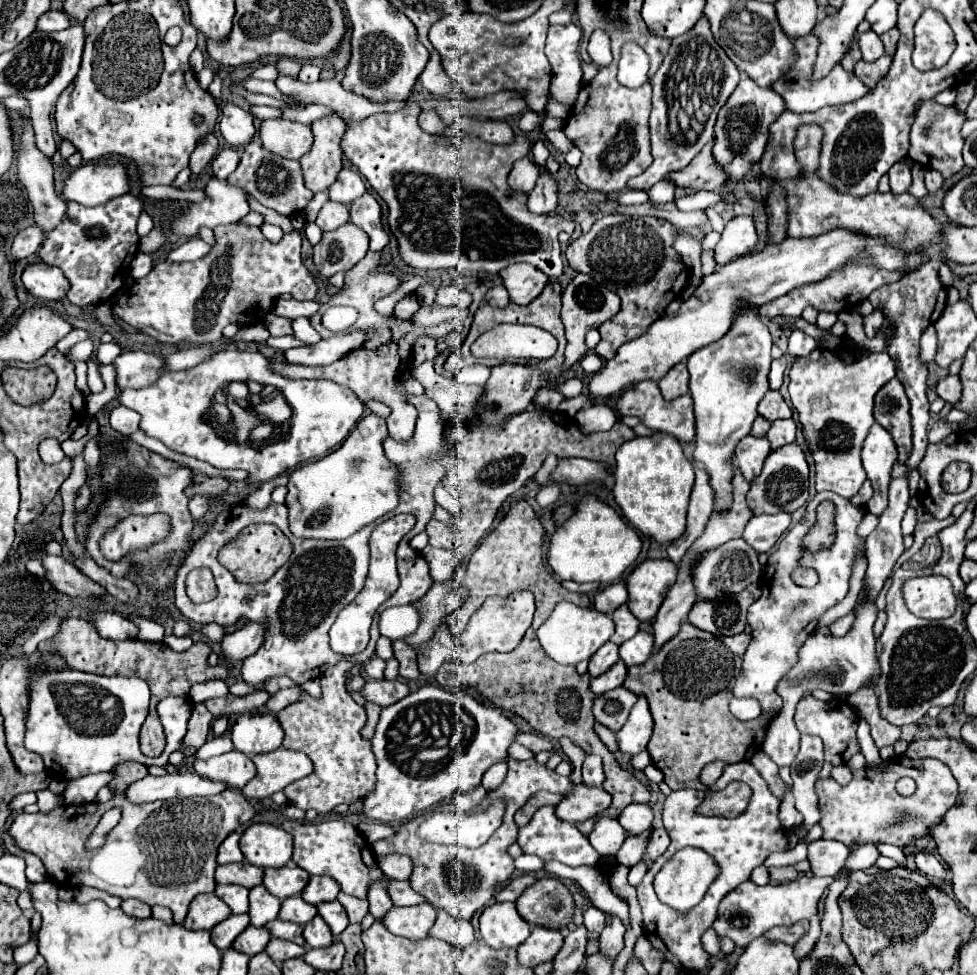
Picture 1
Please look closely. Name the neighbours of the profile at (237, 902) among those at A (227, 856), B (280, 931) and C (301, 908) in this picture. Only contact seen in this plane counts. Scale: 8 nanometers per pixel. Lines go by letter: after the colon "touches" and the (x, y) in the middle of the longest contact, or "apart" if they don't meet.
A: apart
B: apart
C: apart

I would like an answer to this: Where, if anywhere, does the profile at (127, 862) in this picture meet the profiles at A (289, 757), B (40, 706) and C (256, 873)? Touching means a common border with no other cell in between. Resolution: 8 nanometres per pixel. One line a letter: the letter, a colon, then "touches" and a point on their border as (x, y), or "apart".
A: touches (244, 796)
B: touches (128, 760)
C: touches (214, 875)

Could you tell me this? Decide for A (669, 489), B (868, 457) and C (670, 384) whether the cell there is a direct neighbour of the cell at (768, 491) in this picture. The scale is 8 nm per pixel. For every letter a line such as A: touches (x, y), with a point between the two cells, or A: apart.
A: apart
B: apart
C: apart

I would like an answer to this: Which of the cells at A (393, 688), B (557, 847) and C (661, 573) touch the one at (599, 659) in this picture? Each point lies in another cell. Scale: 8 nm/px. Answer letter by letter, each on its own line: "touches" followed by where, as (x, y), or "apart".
A: apart
B: apart
C: apart

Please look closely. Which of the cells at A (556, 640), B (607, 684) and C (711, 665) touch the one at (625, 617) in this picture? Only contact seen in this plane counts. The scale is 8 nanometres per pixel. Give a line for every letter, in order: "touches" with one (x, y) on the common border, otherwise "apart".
A: touches (614, 628)
B: apart
C: apart

